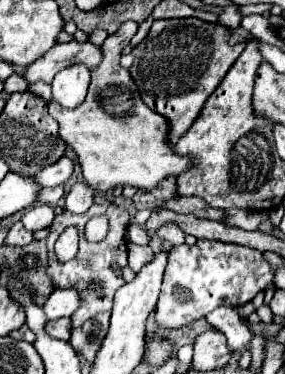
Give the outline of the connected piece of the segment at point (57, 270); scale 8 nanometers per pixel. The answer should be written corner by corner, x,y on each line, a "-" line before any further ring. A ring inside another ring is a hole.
92,204
86,214
72,214
72,212
66,210
66,212
62,212
60,216
54,218
54,222
50,226
52,234
48,236
48,254
50,254
48,274
52,276
56,288
70,288
72,286
72,288
78,288
78,292
80,292
82,304
76,310
76,314
72,316
72,328
78,328
88,318
92,318
94,314
106,312
106,310
112,308
112,298
114,298
116,290
124,284
122,270
128,266
128,260
126,260
126,240
124,240
124,232
126,232
128,222
130,222
128,212
122,206
116,206
116,204
-
98,214
106,214
108,216
110,232
106,236
106,240
102,240
98,244
92,244
92,242
86,242
86,238
84,238
84,226
86,226
88,218
98,216
-
66,226
76,226
78,228
78,232
80,232
80,250
78,250
74,260
58,262
56,254
54,254
54,242
58,240
60,232
64,232

